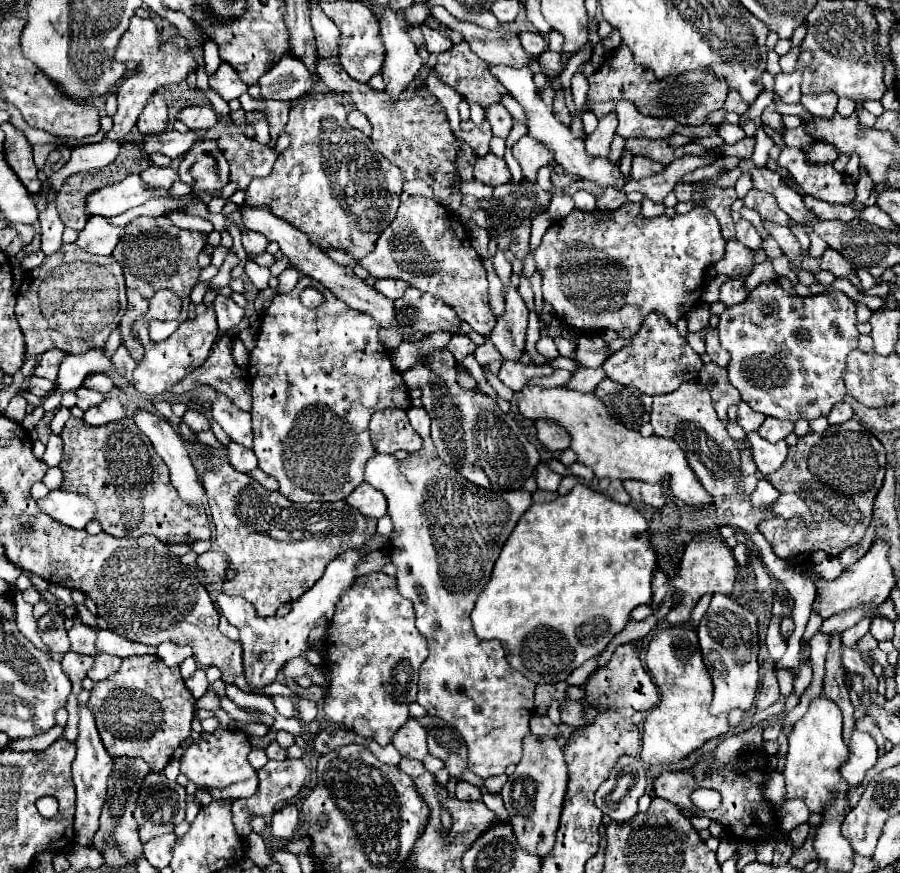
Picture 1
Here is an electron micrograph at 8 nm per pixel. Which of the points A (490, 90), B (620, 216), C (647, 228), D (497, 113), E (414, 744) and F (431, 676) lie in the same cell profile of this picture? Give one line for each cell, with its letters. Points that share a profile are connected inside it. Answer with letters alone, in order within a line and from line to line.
A
B C
D
E
F

